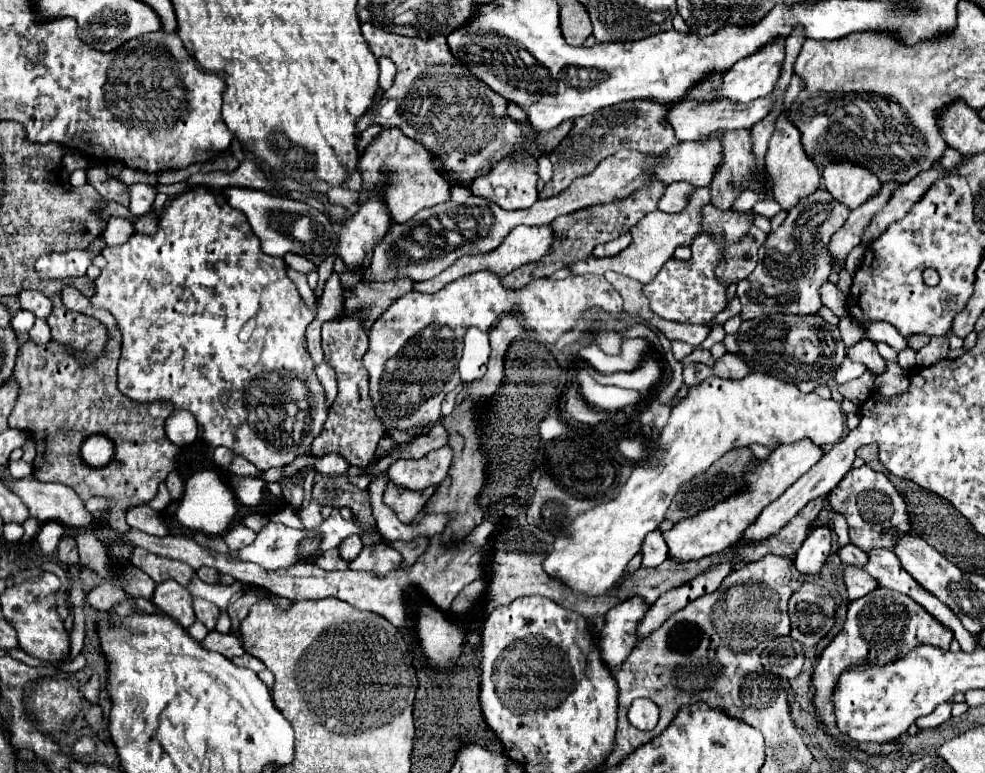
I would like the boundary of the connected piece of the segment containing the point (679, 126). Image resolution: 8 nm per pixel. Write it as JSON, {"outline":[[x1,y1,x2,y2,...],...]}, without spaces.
{"outline":[[772,92,768,98,756,98,748,104,738,104,738,102,728,102,728,100,718,100,712,104,696,104,696,102,680,102,668,112,668,122,672,124,676,138,678,140,698,140,700,136,706,138,716,130,736,130,736,128,752,128,760,118,768,116,768,110,776,104,776,92]]}

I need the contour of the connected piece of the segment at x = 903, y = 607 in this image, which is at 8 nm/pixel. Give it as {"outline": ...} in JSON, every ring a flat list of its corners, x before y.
{"outline":[[876,588,872,594,868,594,860,600,852,600,848,604,844,628,824,648,824,652,820,654,818,664,814,668,814,680,812,680,814,702,818,708,820,720,828,726,830,734,836,734,842,742,858,746,858,748,866,750,868,754,888,754,888,752,896,750,900,746,900,740,886,742,886,744,856,744,856,742,844,738,836,730,832,704,830,704,830,696,832,696,832,690,836,686,836,680,838,680,840,672,852,664,874,664,874,662,884,664,888,660,904,656,916,644,934,644,934,646,940,646,942,650,948,650,950,642,952,642,952,630,948,630,946,626,940,626,940,622,936,622,936,618,932,618,932,614,928,614,920,604,916,604,906,594]]}

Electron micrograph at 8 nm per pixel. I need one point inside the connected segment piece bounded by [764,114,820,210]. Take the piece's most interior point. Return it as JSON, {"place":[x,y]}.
{"place":[794,175]}

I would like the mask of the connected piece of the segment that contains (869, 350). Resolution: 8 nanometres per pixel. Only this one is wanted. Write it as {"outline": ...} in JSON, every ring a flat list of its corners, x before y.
{"outline":[[860,340,856,342,854,346,848,348,848,358,854,360,854,362,862,362,866,364,872,372,876,374,882,374,886,364,884,364,884,358,878,354,876,350,876,344,872,340]]}

